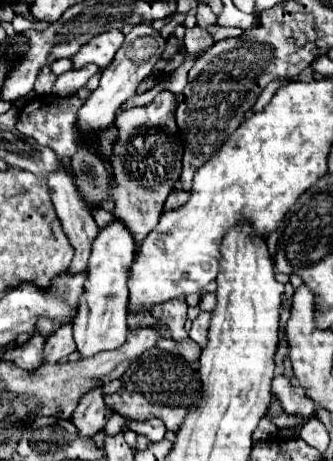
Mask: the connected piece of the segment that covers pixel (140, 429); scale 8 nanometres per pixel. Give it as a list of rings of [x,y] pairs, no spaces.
[[[150,418],[148,422],[134,422],[134,420],[126,420],[126,426],[132,428],[136,434],[146,436],[150,442],[160,442],[166,434],[166,426],[162,420],[158,418]]]

